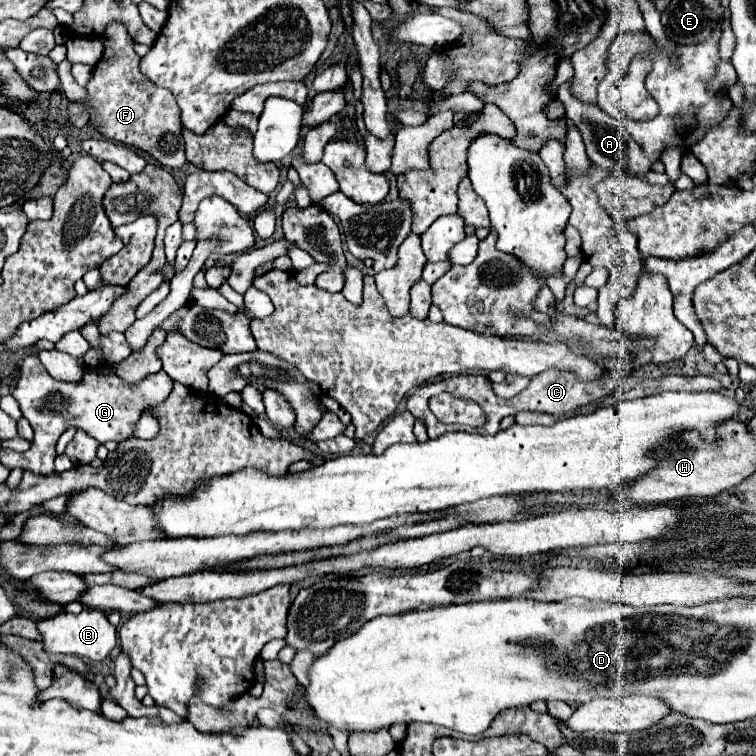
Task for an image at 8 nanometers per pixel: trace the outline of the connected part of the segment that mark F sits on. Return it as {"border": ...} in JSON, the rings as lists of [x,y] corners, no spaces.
{"border":[[[108,23],[100,41],[104,45],[104,55],[98,61],[94,77],[86,87],[90,95],[90,105],[86,107],[102,127],[102,135],[146,151],[148,155],[156,157],[164,167],[182,167],[186,163],[186,155],[176,97],[166,87],[160,87],[152,83],[146,75],[142,75],[142,57],[134,51],[136,41],[130,37],[128,29],[122,23]]]}

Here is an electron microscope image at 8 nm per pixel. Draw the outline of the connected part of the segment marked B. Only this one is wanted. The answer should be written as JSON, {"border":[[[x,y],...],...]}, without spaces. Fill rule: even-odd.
{"border":[[[84,609],[78,615],[62,611],[50,619],[40,619],[38,627],[42,631],[42,641],[48,653],[70,653],[92,661],[102,661],[118,645],[116,627],[112,627],[106,619],[106,613],[98,609]]]}

